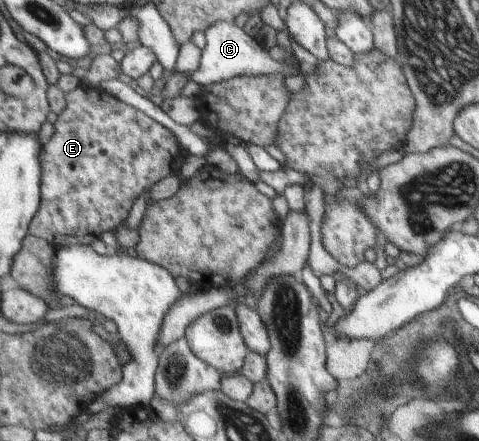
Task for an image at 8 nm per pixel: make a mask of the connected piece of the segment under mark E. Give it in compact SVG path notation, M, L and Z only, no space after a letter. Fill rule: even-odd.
M82 84L78 85L71 92L66 93L66 108L58 115L57 121L54 124L55 131L48 143L44 144L41 149L41 166L43 167L43 178L41 181L42 202L39 212L33 219L30 233L40 236L42 239L47 239L56 249L61 245L96 243L96 239L100 239L102 233L106 233L106 231L113 232L116 226L127 217L128 209L130 209L134 197L142 189L146 189L148 185L153 185L167 175L176 174L183 161L182 148L168 128L165 128L163 124L156 123L156 120L153 120L151 116L147 116L138 108L124 103L123 100L116 99L112 93L113 90L106 91L104 87L99 85L86 87Z

